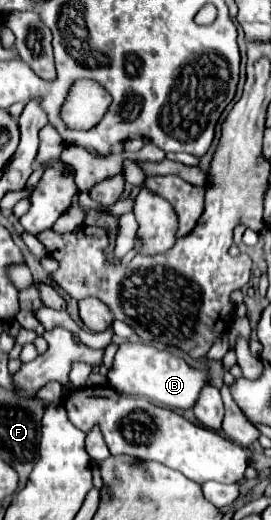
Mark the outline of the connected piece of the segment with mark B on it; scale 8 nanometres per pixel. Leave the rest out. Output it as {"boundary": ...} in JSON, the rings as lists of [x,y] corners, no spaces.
{"boundary":[[[124,341],[118,345],[114,355],[112,369],[106,373],[108,385],[122,395],[138,395],[146,397],[158,405],[168,409],[190,409],[200,395],[200,389],[208,383],[208,371],[194,369],[184,363],[184,359],[160,351],[156,347],[148,347],[140,341]]]}

